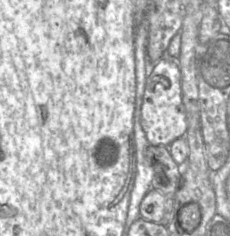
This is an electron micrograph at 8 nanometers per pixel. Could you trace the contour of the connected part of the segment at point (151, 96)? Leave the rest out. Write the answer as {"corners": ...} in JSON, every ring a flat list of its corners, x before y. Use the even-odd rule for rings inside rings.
{"corners":[[162,58,146,79,142,103,141,126,151,146,169,147,188,131,187,113,182,98,182,80,179,58]]}

